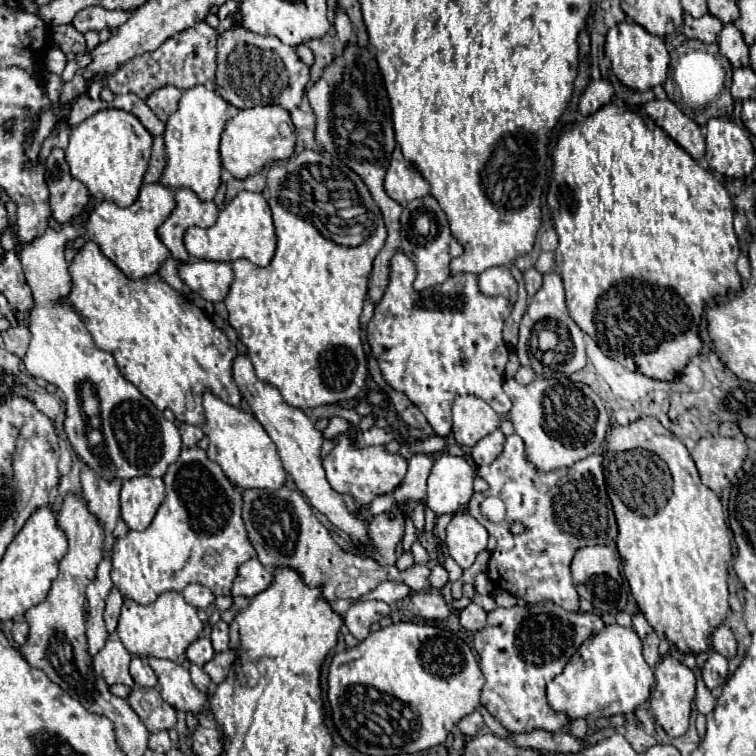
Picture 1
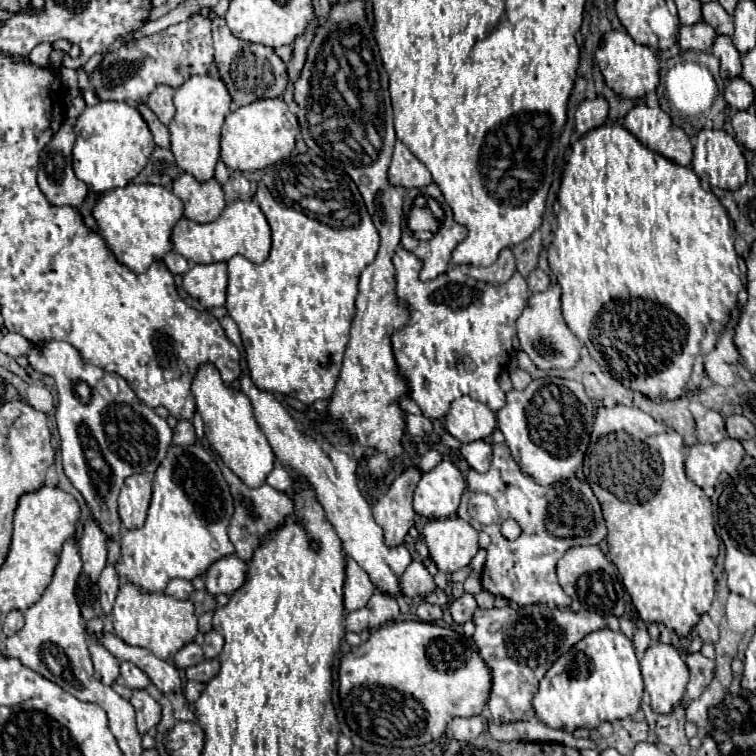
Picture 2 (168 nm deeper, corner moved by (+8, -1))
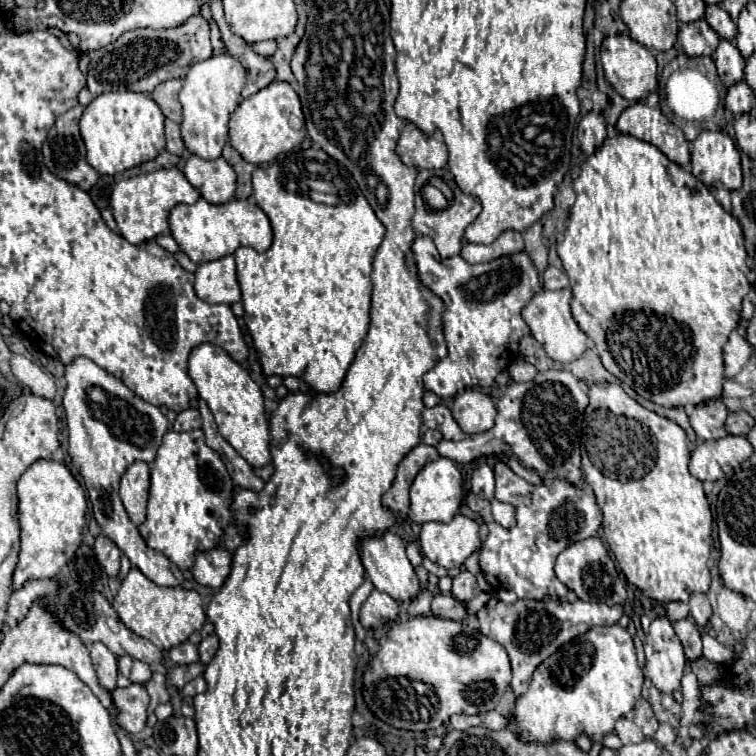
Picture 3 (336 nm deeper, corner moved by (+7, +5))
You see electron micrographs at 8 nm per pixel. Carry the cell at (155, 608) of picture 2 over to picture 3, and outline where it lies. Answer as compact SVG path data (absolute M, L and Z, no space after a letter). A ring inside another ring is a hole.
M139 568L129 570L127 578L123 580L115 596L113 608L129 630L151 640L163 652L183 644L193 632L201 630L201 626L205 624L205 610L197 590L185 590L181 586L175 586L175 588L157 586Z

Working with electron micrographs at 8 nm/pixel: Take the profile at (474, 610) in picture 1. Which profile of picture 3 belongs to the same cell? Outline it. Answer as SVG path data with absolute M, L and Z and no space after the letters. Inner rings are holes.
M461 568L459 576L453 578L453 596L459 600L459 602L469 602L473 600L477 594L479 594L479 586L477 586L477 580L471 572L467 572L465 568Z

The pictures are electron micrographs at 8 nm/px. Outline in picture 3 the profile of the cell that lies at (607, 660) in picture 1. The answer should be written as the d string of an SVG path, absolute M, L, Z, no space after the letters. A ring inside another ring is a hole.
M619 624L597 626L563 644L535 668L527 692L515 698L511 726L523 742L575 742L581 734L591 742L601 742L613 732L615 722L633 710L643 680L631 634Z

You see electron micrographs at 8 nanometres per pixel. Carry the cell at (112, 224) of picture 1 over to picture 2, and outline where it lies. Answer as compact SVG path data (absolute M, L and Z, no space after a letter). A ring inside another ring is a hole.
M128 184L124 188L104 192L96 202L92 216L108 250L116 256L116 260L134 274L142 274L152 262L162 260L162 256L172 250L170 232L172 226L182 218L182 210L182 200L164 186Z

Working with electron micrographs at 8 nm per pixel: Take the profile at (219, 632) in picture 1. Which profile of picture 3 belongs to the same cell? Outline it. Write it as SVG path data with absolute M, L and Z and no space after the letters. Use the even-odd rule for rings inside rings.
M215 634L203 638L203 642L199 644L199 656L201 656L199 660L201 660L201 664L207 664L215 656L217 648L219 648L219 638Z

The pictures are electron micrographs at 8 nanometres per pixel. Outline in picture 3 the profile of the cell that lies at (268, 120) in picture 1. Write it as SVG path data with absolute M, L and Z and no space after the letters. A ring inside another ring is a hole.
M281 80L271 82L267 88L243 100L229 120L231 146L251 164L271 162L281 152L289 152L301 146L305 134L307 130L305 130L305 118L299 96L289 82L281 82Z

